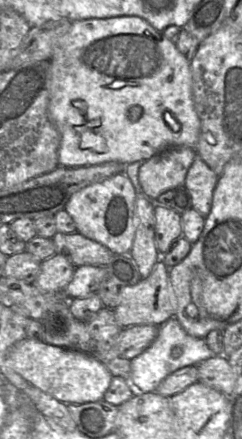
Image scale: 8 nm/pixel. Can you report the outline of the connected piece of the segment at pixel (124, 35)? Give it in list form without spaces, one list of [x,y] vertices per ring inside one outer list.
[[[119,16],[107,19],[86,19],[73,21],[70,30],[61,37],[50,58],[51,78],[49,83],[49,117],[60,135],[58,149],[58,163],[63,167],[80,167],[119,162],[130,164],[137,161],[146,161],[157,153],[171,147],[186,146],[196,148],[200,120],[196,113],[192,95],[192,76],[190,61],[188,61],[168,40],[162,32],[154,29],[146,20],[137,16]]]

